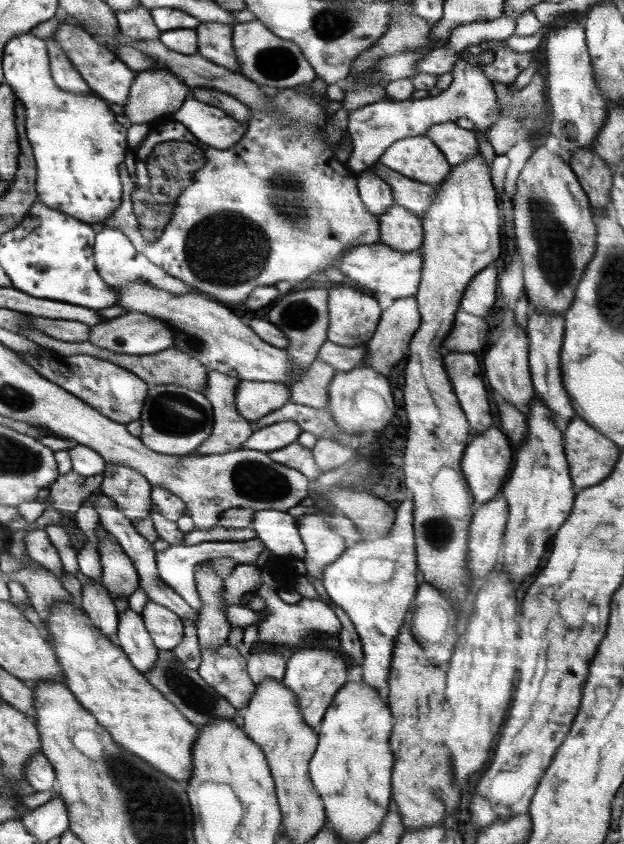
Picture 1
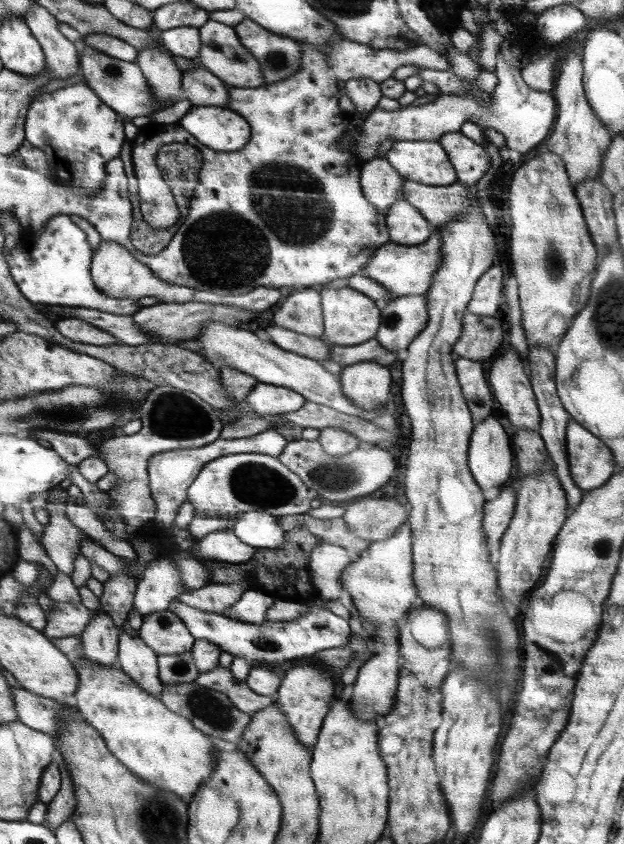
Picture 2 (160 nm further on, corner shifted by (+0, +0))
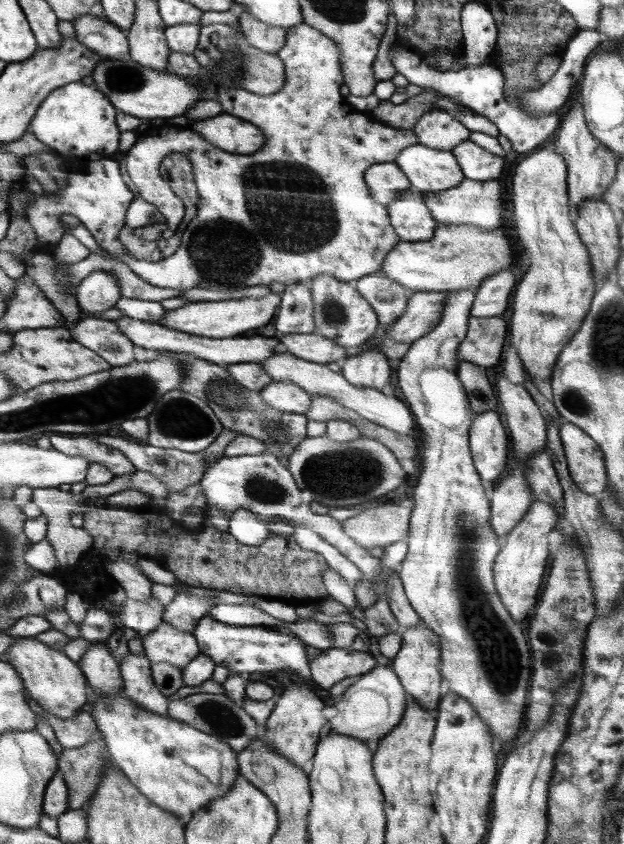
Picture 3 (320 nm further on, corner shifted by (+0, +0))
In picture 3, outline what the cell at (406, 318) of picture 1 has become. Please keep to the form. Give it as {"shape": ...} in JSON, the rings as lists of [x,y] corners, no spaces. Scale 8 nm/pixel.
{"shape":[[[415,291],[408,299],[404,314],[393,322],[384,336],[413,343],[429,334],[440,322],[449,291]]]}

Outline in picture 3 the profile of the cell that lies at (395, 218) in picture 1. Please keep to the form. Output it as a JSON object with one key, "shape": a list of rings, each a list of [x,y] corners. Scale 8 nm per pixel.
{"shape":[[[406,192],[387,205],[390,224],[402,241],[430,240],[439,225],[419,192]]]}

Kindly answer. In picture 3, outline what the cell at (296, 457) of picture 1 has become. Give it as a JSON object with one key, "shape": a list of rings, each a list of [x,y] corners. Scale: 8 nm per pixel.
{"shape":[[[325,434],[306,437],[288,459],[287,469],[293,474],[300,490],[310,490],[314,502],[326,506],[356,506],[380,498],[396,490],[404,480],[406,472],[394,453],[378,440],[360,437],[350,442],[339,443]]]}

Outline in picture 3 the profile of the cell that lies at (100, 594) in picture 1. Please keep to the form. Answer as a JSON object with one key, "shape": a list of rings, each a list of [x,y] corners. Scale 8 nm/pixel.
{"shape":[[[105,641],[93,643],[82,657],[80,668],[87,674],[95,694],[99,694],[99,692],[101,694],[120,694],[123,690],[118,663],[114,661]]]}

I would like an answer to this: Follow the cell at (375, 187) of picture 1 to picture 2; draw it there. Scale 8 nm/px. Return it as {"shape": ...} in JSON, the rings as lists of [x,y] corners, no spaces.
{"shape":[[[384,158],[364,162],[360,171],[360,186],[364,198],[382,214],[394,204],[400,194],[404,177]]]}

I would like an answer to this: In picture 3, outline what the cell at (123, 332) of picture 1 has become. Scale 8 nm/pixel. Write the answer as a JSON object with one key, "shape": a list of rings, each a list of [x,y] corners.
{"shape":[[[268,293],[260,298],[226,299],[221,301],[196,301],[182,307],[166,310],[165,317],[159,320],[164,328],[186,332],[195,336],[227,338],[235,337],[255,330],[270,322],[276,316],[281,303],[280,295]]]}

